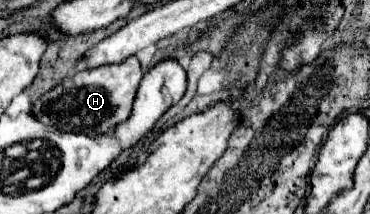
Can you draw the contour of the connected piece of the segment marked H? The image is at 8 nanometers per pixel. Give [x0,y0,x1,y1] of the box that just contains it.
[32,56,144,134]

